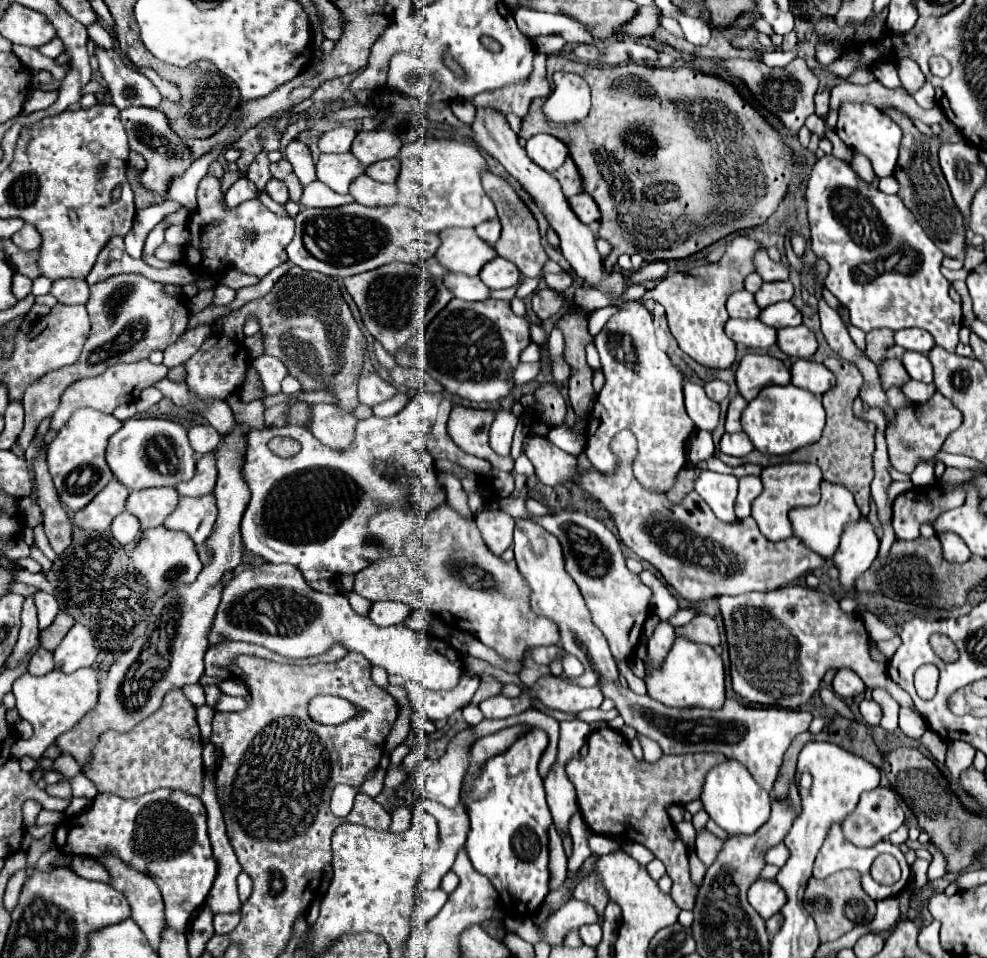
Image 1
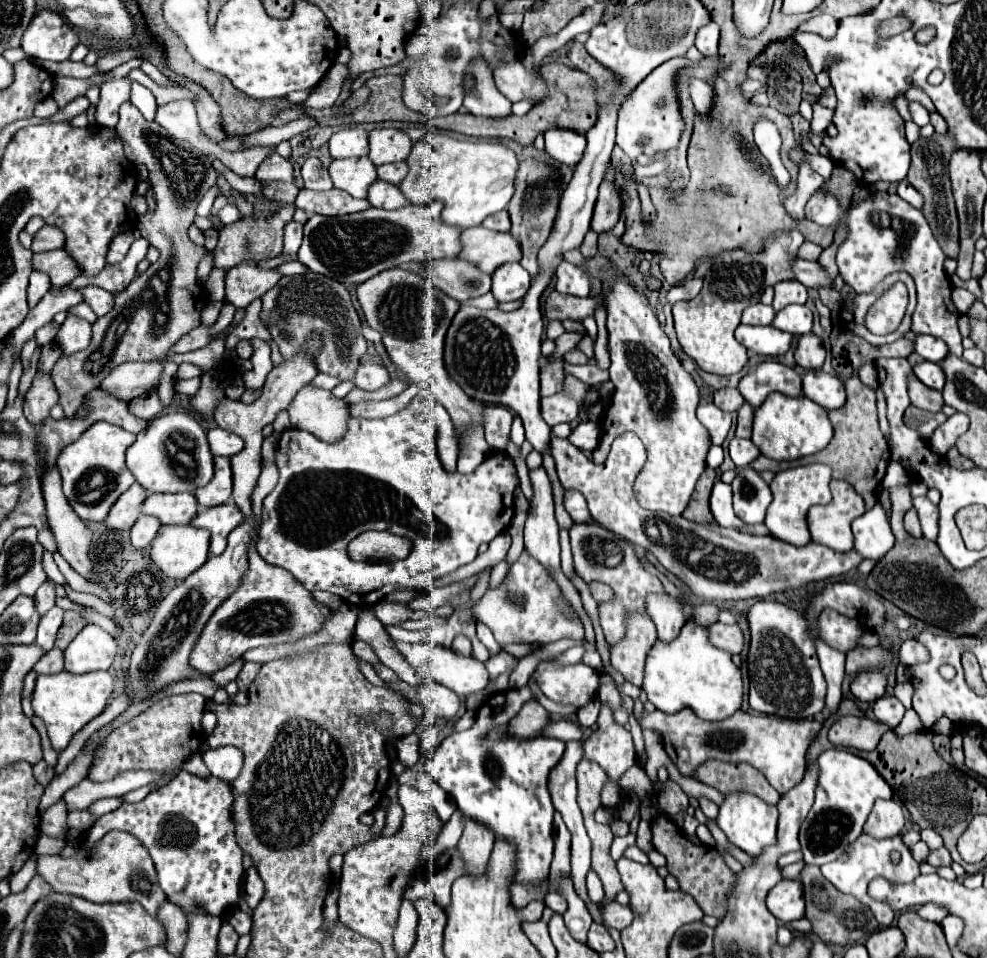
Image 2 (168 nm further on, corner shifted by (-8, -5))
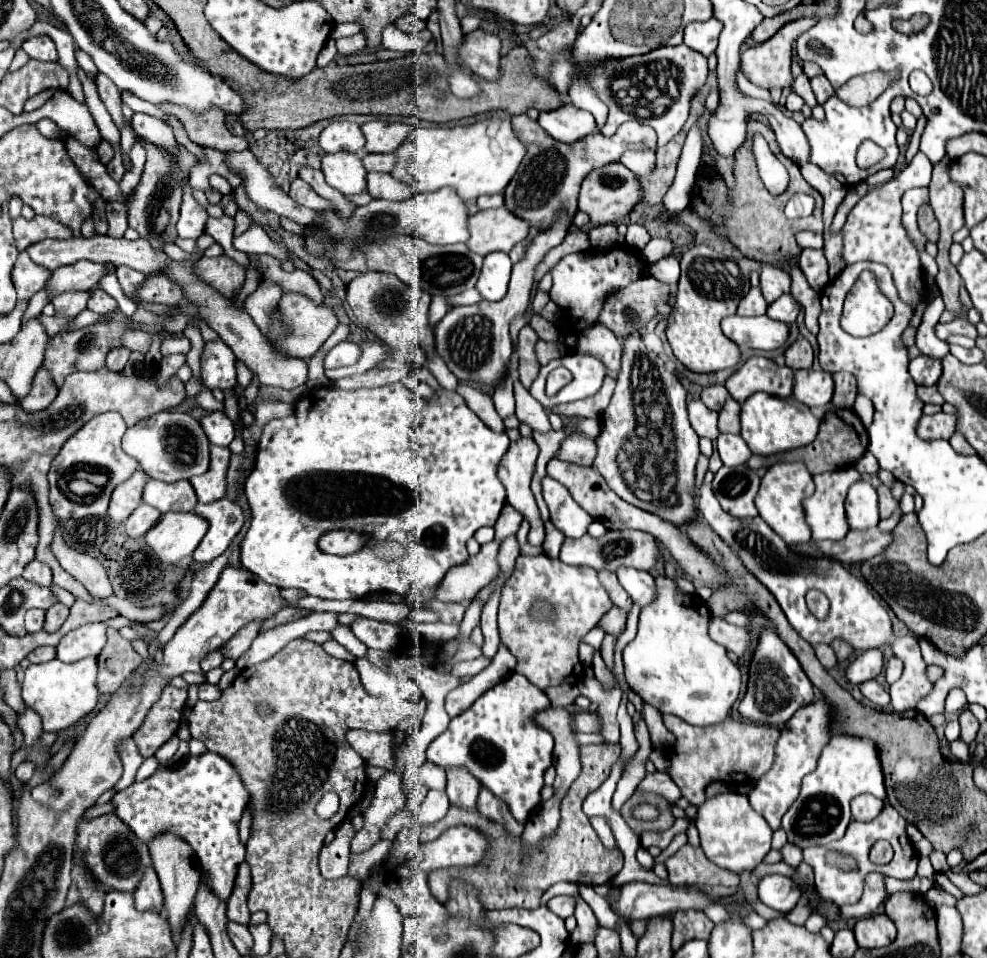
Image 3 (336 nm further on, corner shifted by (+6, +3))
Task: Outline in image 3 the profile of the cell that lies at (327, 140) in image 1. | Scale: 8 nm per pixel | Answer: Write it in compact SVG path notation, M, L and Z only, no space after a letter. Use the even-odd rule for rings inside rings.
M335 121L323 129L319 145L325 153L337 153L337 151L361 153L365 147L365 137L357 123Z

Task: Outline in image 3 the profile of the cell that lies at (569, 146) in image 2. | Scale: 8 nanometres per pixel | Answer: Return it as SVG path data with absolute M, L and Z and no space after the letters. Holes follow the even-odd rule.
M563 103L559 109L541 113L539 123L551 137L565 143L597 133L595 117L589 111L575 107L573 103Z

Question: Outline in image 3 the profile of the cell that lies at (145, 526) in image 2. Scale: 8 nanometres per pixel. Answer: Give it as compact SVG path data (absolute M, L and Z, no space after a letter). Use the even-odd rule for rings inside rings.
M139 505L125 521L125 531L129 537L143 537L159 521L159 517L159 509L153 509L151 505Z

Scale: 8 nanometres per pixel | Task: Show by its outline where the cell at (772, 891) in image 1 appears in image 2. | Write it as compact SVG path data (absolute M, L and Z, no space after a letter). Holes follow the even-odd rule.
M779 881L767 895L767 909L781 921L789 923L795 919L801 919L805 915L805 901L803 901L803 889L801 881Z

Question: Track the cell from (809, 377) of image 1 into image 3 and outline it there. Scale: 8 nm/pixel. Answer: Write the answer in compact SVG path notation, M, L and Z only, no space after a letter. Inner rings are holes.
M815 369L795 371L793 397L807 407L825 407L833 397L831 373Z

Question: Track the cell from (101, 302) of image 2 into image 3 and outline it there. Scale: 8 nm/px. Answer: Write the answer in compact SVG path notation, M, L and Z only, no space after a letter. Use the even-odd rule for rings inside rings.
M95 289L93 295L91 295L91 299L89 299L89 305L87 307L91 311L95 311L95 313L107 315L107 313L111 313L111 311L117 309L117 301L111 295L107 295L103 289Z

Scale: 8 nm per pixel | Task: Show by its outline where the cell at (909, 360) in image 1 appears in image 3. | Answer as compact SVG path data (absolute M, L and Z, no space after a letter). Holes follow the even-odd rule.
M919 355L919 357L911 359L909 373L917 385L935 385L943 373L943 367L941 367L939 359Z

